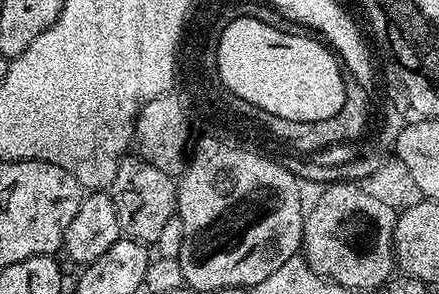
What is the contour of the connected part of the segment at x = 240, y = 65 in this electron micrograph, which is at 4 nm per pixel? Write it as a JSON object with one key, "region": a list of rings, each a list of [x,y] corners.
{"region":[[[238,17],[230,23],[229,26],[220,34],[217,41],[217,77],[222,82],[222,86],[232,94],[238,95],[244,102],[251,103],[252,106],[258,107],[260,110],[267,111],[268,114],[276,114],[277,118],[291,119],[293,122],[312,123],[318,122],[319,119],[330,118],[340,110],[344,102],[345,75],[343,65],[340,63],[337,55],[321,39],[315,38],[313,35],[306,37],[296,37],[291,34],[284,34],[283,31],[273,29],[264,23],[257,21],[252,17]]]}

